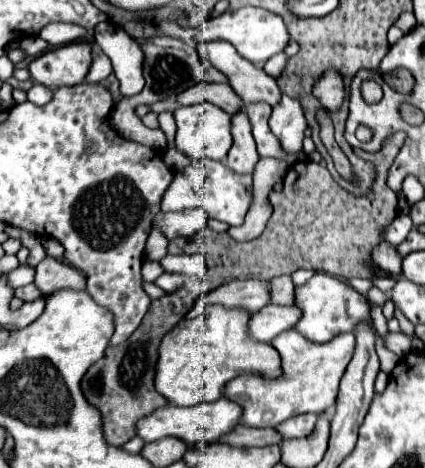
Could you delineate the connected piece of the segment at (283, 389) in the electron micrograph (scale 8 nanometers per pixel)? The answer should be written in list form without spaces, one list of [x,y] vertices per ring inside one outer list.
[[[289,329],[273,339],[273,347],[279,351],[281,361],[283,361],[285,375],[281,379],[263,379],[257,375],[253,375],[253,377],[241,375],[225,385],[223,395],[243,407],[243,417],[241,417],[243,425],[247,425],[247,427],[277,427],[279,423],[283,423],[289,417],[295,417],[301,413],[325,413],[329,407],[335,405],[339,381],[341,381],[341,377],[353,357],[353,351],[355,351],[355,335],[353,333],[335,335],[335,339],[327,341],[327,343],[311,343],[309,339],[303,339],[303,335],[299,335],[299,331]]]

